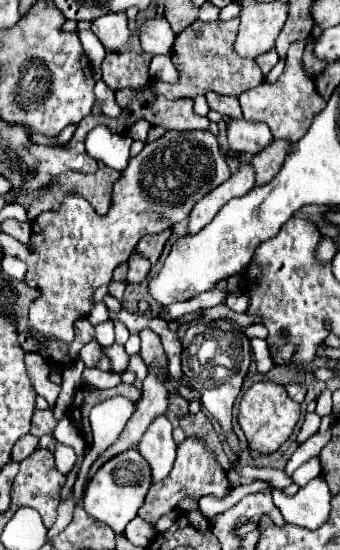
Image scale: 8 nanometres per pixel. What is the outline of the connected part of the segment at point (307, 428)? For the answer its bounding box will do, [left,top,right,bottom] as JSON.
[298,412,320,444]

